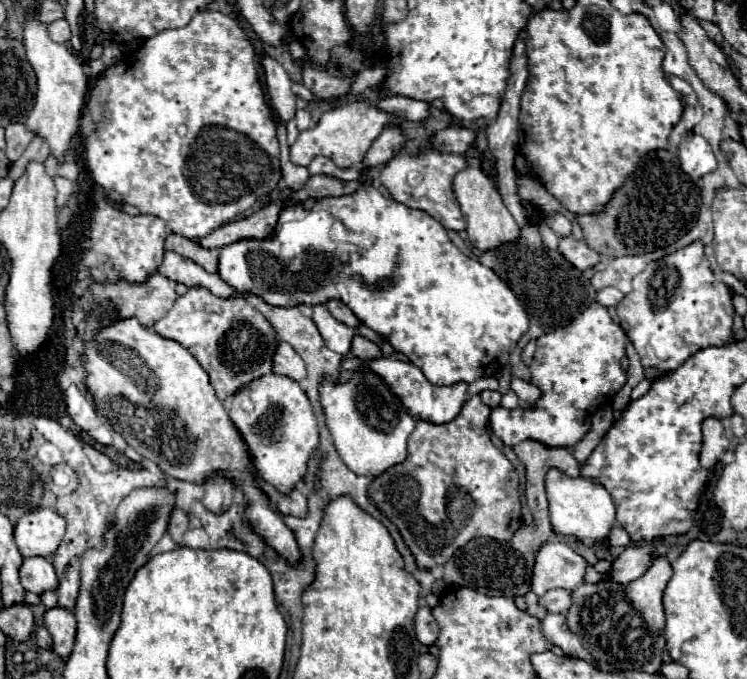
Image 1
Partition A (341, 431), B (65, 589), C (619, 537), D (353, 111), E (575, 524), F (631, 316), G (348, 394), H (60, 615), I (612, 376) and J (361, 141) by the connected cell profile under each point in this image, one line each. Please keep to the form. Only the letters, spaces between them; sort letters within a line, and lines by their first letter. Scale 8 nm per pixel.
A G
B
C
D J
E
F
H
I

